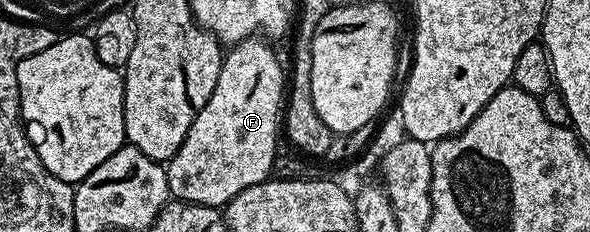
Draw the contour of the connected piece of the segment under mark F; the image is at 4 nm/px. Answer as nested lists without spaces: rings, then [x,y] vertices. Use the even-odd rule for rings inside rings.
[[[261,38],[240,40],[238,44],[232,45],[224,53],[223,63],[219,70],[219,82],[215,82],[215,90],[211,90],[211,98],[207,98],[207,102],[203,106],[203,110],[199,110],[195,122],[191,122],[191,130],[187,130],[187,138],[183,138],[183,146],[179,146],[177,153],[167,162],[165,173],[167,174],[167,182],[169,183],[169,194],[173,200],[185,200],[188,204],[205,204],[208,208],[220,209],[222,206],[228,204],[231,198],[235,198],[235,194],[247,190],[247,186],[255,186],[270,179],[273,171],[273,159],[279,155],[277,132],[279,136],[279,125],[283,120],[283,101],[287,96],[287,72],[286,69],[285,72],[281,69],[280,58],[264,43],[268,44]]]

